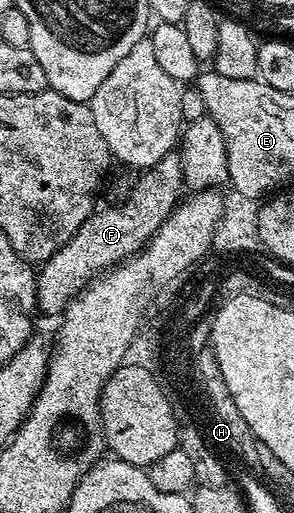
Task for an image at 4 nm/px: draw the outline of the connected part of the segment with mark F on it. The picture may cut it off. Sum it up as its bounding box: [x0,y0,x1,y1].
[36,151,186,317]

